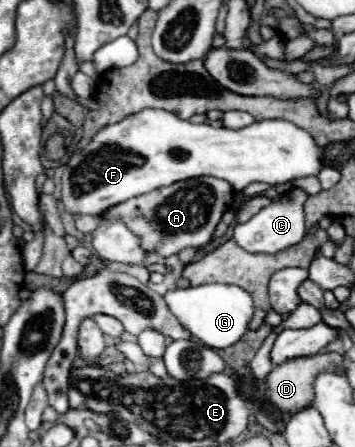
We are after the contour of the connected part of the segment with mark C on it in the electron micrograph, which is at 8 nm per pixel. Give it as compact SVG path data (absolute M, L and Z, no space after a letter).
M293 188L287 202L273 202L271 206L263 208L245 224L237 224L233 230L233 240L247 252L263 252L263 254L275 254L283 248L289 248L301 242L305 236L305 216L303 216L305 198L307 198L307 192Z

